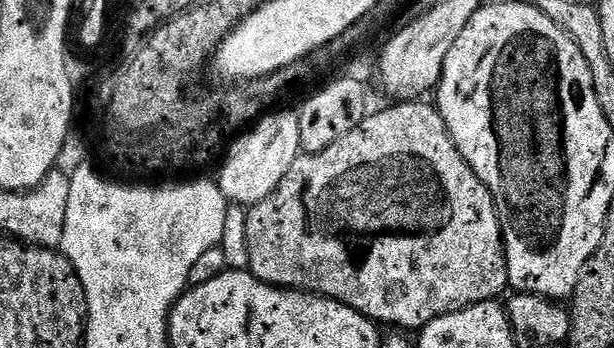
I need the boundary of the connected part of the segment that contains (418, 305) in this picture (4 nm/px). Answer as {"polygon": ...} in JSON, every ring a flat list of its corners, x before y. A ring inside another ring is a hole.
{"polygon":[[396,102,393,103,393,108,384,108,381,112,373,111,358,126,354,126,354,130,346,134,346,138,338,138,334,146,326,146,326,150,321,152,301,154,294,166,286,170,286,178,282,178,280,185,260,204,253,204,247,209,248,221,244,224,244,240,248,243,247,267,252,275,257,276,263,284,273,284,276,288,327,296,330,300,350,306,377,325,393,324,396,327,393,329,396,330,419,330,434,322,434,318,442,318,446,314,487,300,496,300,500,295,503,297,509,291,510,285,496,203,490,190,486,190,482,178,478,178,478,174,470,170,466,158,462,158,462,154,454,146,440,111,431,103,426,103]]}

